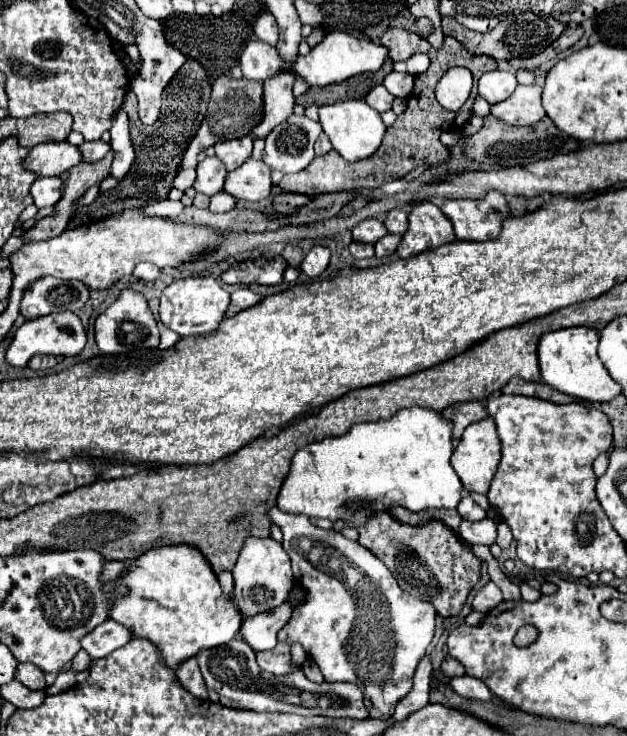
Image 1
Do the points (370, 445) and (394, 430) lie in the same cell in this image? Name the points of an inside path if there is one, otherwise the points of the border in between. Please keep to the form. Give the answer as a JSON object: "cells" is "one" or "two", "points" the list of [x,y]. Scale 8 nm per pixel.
{"cells":"one","points":[[383,442]]}

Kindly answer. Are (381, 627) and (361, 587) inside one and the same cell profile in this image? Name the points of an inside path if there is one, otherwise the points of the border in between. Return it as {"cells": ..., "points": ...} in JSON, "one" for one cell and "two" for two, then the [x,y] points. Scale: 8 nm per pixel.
{"cells":"one","points":[[365,607]]}

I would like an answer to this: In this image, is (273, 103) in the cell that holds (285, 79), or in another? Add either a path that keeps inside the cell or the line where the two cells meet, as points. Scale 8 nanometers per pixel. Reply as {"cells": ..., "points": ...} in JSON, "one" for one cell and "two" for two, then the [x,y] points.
{"cells":"one","points":[[277,91]]}

